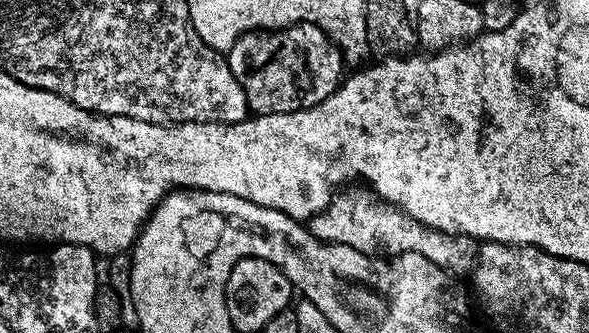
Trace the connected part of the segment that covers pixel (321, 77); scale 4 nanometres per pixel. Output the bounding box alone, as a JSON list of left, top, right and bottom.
[225,23,345,115]

